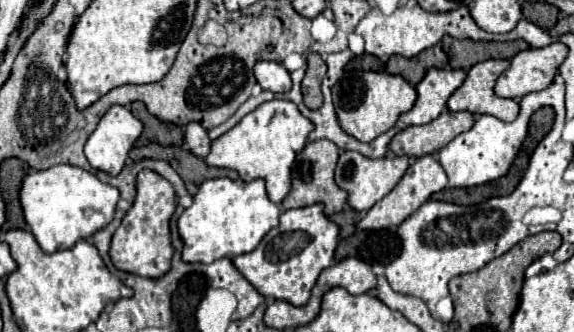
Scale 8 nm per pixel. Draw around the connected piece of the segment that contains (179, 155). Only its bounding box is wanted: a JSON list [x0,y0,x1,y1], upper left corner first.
[129,143,239,195]

